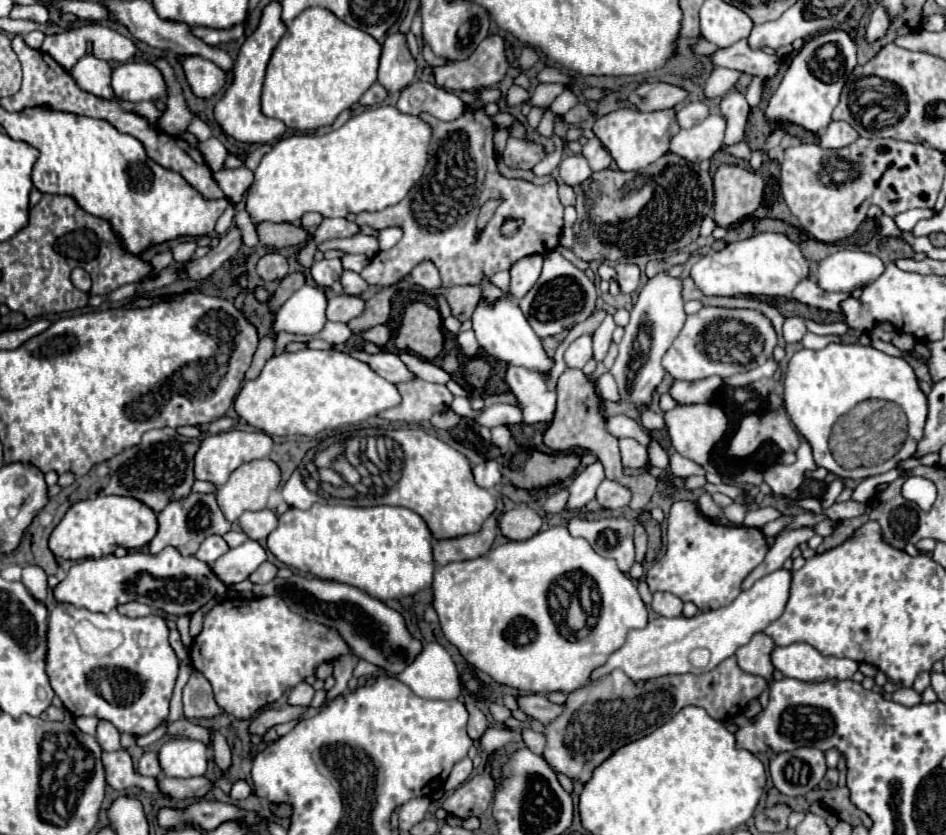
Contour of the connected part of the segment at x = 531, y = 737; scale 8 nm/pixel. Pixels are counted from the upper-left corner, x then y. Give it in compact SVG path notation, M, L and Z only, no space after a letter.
M522 729L522 741L524 741L524 745L526 745L532 753L542 755L544 743L546 743L546 739L544 739L542 733L534 733L534 731L530 731L530 729Z

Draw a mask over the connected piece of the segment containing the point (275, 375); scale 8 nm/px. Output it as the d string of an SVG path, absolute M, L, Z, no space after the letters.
M314 349L282 353L278 357L268 359L260 377L254 381L246 381L234 401L236 413L252 427L264 429L264 433L268 435L306 435L306 437L314 437L326 429L338 429L340 425L356 425L396 405L400 405L400 393L396 385L376 375L376 371L368 367L368 363L342 351Z

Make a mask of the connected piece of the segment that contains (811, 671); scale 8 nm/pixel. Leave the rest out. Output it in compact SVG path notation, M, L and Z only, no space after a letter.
M792 643L786 647L776 647L770 659L774 669L782 671L786 677L806 683L814 681L822 683L828 679L844 681L852 679L852 675L858 671L856 661L826 657L808 643Z

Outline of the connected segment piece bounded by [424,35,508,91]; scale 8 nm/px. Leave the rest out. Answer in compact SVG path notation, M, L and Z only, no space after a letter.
M490 35L478 45L470 59L450 61L444 67L428 67L424 71L432 73L436 85L448 91L480 91L498 85L508 71L504 41L498 35Z

